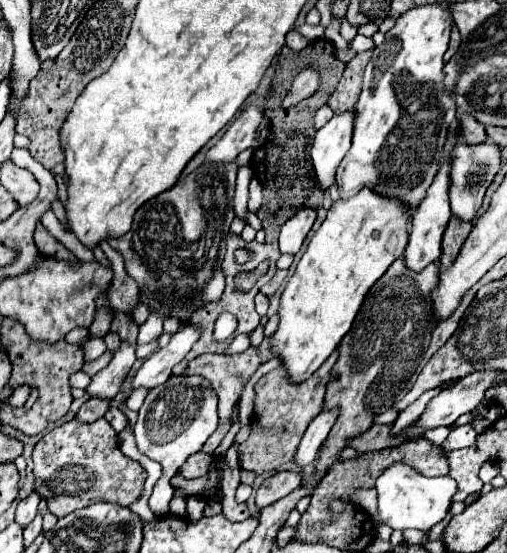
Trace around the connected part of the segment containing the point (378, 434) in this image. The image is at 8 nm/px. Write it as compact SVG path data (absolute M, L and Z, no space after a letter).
M373 423L373 427L365 431L365 435L357 435L357 439L349 441L349 445L359 453L395 447L399 443L403 443L403 439L397 441L397 437L389 437L389 425L379 425L379 423Z

